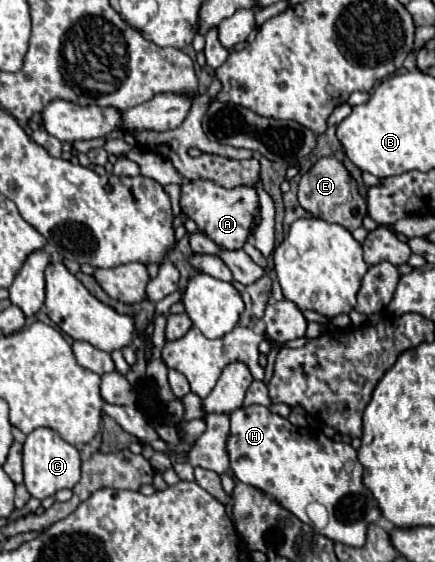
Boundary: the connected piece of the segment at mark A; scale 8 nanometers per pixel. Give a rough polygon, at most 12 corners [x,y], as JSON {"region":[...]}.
{"region":[[181,186],[181,210],[223,250],[243,250],[255,186]]}

